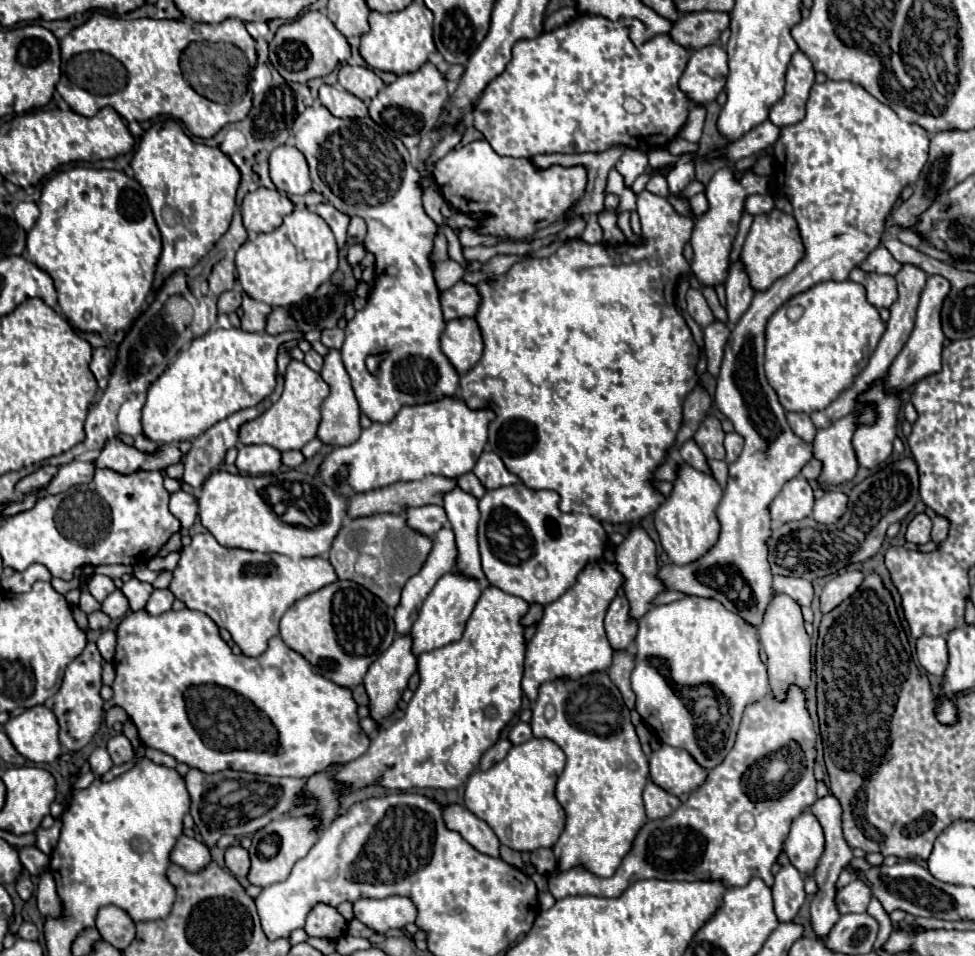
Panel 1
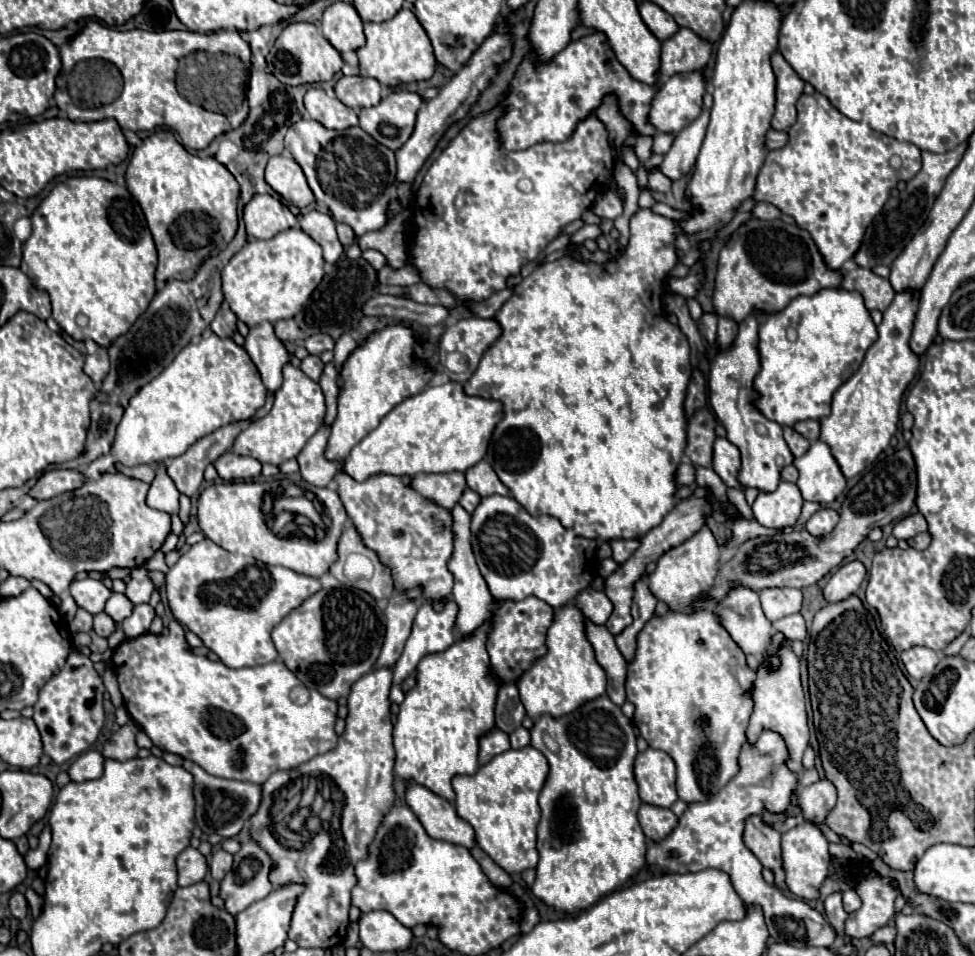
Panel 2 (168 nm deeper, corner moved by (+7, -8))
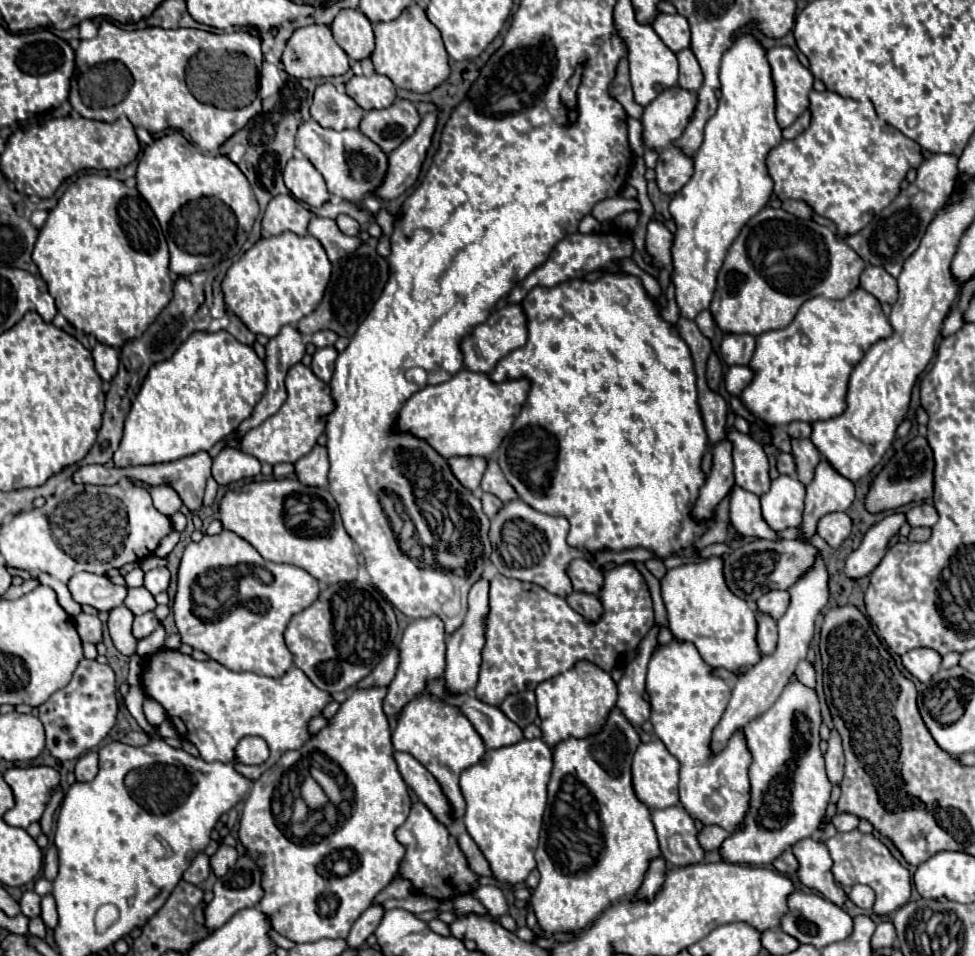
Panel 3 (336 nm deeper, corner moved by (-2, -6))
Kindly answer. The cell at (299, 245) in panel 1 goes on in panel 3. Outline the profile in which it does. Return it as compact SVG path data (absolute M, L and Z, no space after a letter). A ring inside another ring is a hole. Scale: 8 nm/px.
M290 231L276 237L262 237L226 271L226 277L222 281L224 303L252 333L274 337L280 333L284 325L296 325L302 317L314 311L314 307L318 307L318 303L322 301L324 289L330 281L330 271L332 267L326 257L326 251L316 237L312 235L298 237Z

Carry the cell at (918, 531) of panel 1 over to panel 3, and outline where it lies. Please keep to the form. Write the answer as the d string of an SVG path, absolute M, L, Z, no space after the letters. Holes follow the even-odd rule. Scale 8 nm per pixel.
M920 503L908 509L906 517L912 527L932 527L938 521L938 511L932 503Z

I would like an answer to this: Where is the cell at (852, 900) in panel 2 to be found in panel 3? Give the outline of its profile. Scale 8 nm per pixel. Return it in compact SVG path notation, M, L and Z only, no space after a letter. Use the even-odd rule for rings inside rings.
M854 885L848 897L850 897L850 901L854 901L858 907L862 907L862 909L872 909L876 895L874 895L874 891L872 891L870 887L866 887L866 885Z

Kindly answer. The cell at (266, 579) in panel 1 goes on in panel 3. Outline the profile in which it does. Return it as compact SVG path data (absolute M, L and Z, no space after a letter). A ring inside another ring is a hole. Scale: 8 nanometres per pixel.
M224 529L218 535L204 535L198 543L188 543L178 571L178 591L172 611L182 643L204 651L210 659L230 671L252 671L256 675L282 677L292 667L292 653L288 651L282 633L292 615L306 609L318 593L320 587L312 575L294 565L264 561L258 551L246 543L246 539Z

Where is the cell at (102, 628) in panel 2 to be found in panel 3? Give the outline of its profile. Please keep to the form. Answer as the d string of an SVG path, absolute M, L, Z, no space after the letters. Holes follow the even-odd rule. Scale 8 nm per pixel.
M126 605L114 607L110 611L110 619L108 619L108 629L112 635L112 641L116 645L116 649L124 655L132 655L136 653L136 639L132 635L132 611Z

